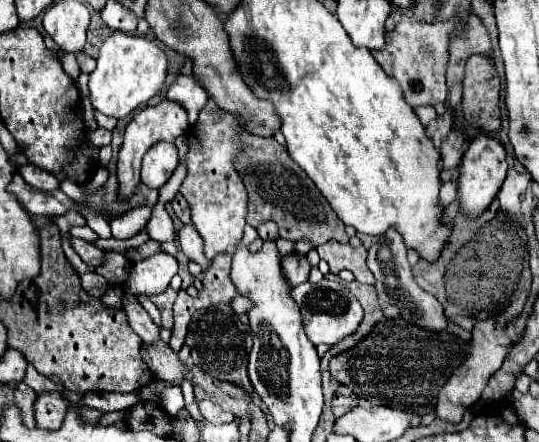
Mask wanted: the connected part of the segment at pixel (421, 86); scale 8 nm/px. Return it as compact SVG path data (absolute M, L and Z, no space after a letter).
M458 18L448 22L428 24L416 20L402 20L394 26L392 32L386 32L386 46L384 50L374 52L374 58L380 62L384 72L392 76L406 96L410 106L424 106L424 104L440 104L446 100L446 64L448 64L448 46L450 38L458 26Z

